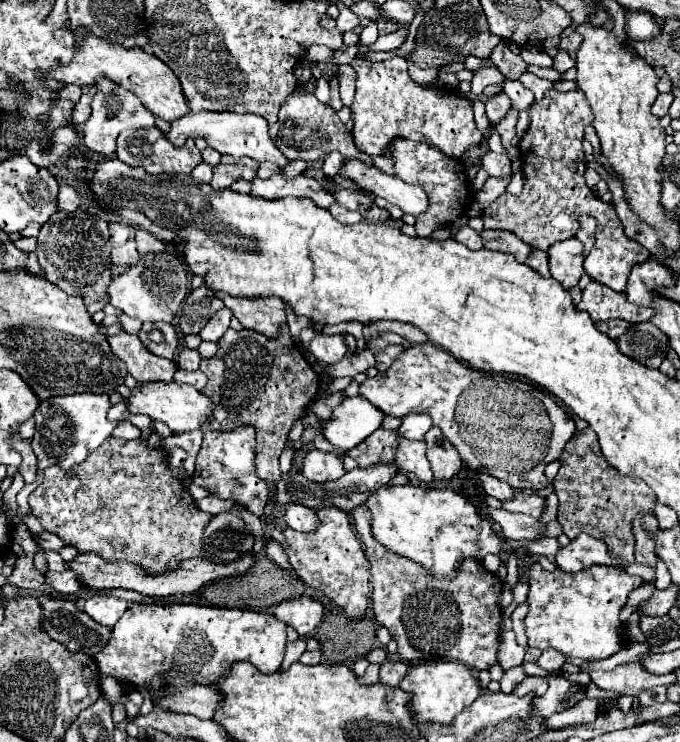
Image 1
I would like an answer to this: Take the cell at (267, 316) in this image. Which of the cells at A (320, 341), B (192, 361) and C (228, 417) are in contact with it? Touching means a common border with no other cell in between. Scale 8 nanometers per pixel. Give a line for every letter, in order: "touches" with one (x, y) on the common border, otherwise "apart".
A: apart
B: apart
C: touches (265, 335)

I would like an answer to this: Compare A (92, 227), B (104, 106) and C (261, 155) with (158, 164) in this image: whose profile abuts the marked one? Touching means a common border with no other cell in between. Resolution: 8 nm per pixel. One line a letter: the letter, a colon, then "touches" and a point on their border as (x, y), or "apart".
A: apart
B: touches (128, 129)
C: touches (173, 144)

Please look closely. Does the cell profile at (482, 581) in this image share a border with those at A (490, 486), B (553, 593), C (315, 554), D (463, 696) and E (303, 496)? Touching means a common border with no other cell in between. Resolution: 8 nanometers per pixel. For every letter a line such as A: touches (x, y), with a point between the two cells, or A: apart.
A: apart
B: apart
C: touches (364, 554)
D: touches (445, 660)
E: touches (356, 507)

